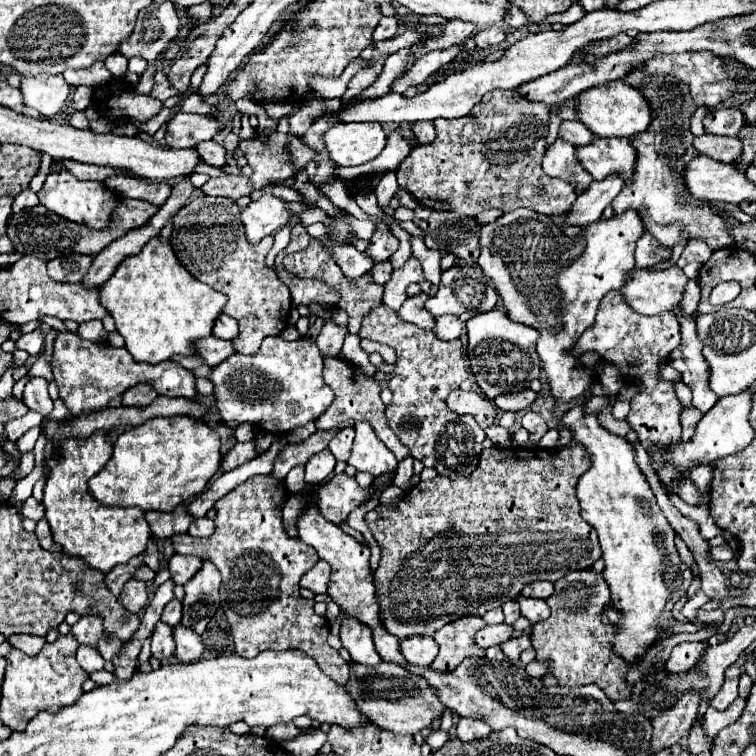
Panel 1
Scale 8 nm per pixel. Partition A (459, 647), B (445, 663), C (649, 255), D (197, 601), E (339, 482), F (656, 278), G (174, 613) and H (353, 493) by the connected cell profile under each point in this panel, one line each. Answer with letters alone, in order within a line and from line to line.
A B
C
D
E H
F
G

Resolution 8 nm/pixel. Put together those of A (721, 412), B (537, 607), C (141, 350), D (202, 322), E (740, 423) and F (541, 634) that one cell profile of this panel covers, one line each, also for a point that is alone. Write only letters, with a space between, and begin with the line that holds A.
A E
B
C D
F

